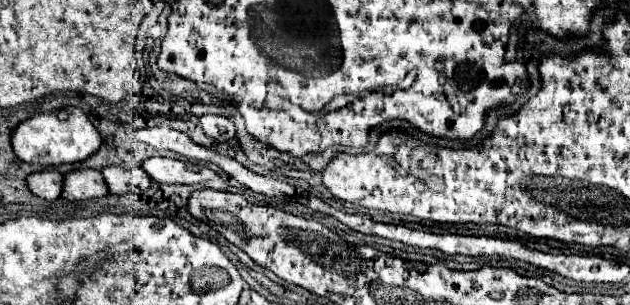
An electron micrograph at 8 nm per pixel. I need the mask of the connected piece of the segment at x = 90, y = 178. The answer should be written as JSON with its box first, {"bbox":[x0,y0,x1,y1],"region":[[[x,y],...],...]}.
{"bbox":[63,169,107,201],"region":[[[77,169],[63,175],[63,193],[67,201],[85,201],[95,197],[105,197],[107,185],[97,169]]]}

